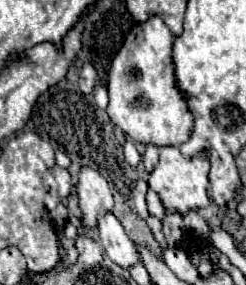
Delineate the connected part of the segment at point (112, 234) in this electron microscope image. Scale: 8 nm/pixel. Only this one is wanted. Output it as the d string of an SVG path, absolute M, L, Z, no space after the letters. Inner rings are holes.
M107 213L99 219L99 235L101 235L101 245L107 253L107 257L129 269L135 263L139 263L139 253L133 247L133 241L127 237L125 229L121 227L121 223L117 221L117 217L113 213Z

